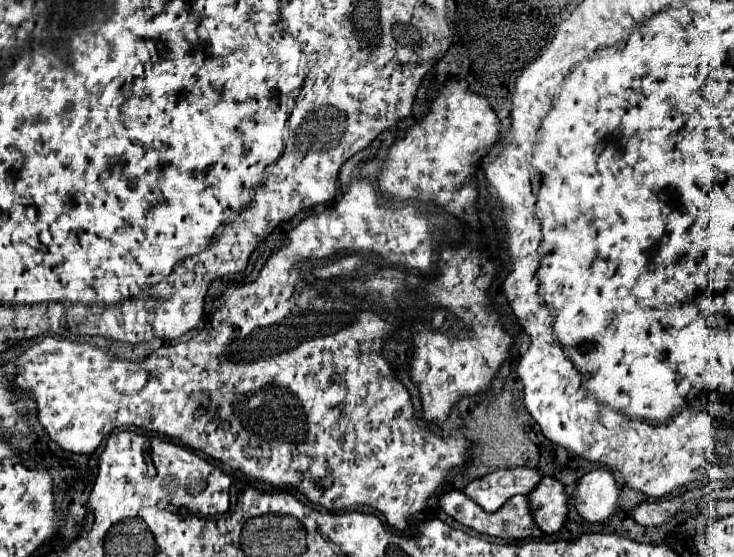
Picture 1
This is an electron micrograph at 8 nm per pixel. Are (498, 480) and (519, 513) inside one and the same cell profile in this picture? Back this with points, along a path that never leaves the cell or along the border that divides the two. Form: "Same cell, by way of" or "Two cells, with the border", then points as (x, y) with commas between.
Two cells, with the border (464, 492), (487, 513), (498, 511), (515, 495), (528, 496)

